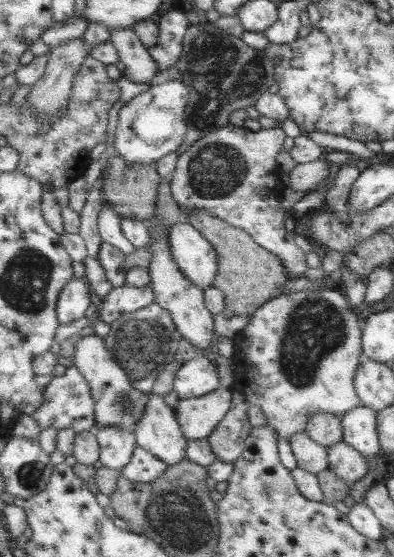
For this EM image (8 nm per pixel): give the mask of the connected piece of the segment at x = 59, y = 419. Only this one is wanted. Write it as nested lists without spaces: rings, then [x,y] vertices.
[[[73,364],[67,367],[64,374],[53,377],[44,387],[44,403],[40,409],[32,415],[40,431],[48,428],[60,430],[72,428],[76,433],[95,431],[95,398],[91,394],[91,384],[82,375],[82,372]]]

